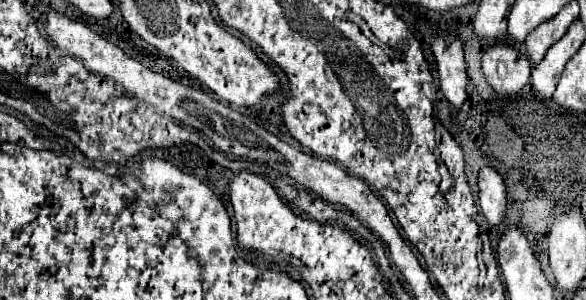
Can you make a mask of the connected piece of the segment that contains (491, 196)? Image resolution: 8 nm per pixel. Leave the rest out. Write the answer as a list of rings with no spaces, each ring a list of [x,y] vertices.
[[[490,166],[480,168],[478,190],[480,190],[478,202],[486,220],[492,226],[498,226],[504,220],[504,210],[506,210],[506,186],[502,176]]]

